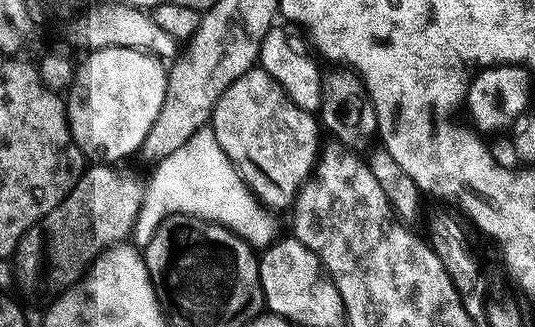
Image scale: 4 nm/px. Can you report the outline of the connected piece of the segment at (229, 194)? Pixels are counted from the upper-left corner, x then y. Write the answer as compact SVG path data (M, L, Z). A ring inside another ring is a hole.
M213 129L196 131L188 144L176 148L172 156L161 159L155 166L158 167L145 185L146 195L132 231L133 245L146 247L156 228L160 228L170 214L191 214L205 222L227 226L255 248L265 248L279 237L278 222L274 219L277 217L244 184L232 160L228 160L224 148L220 148Z

